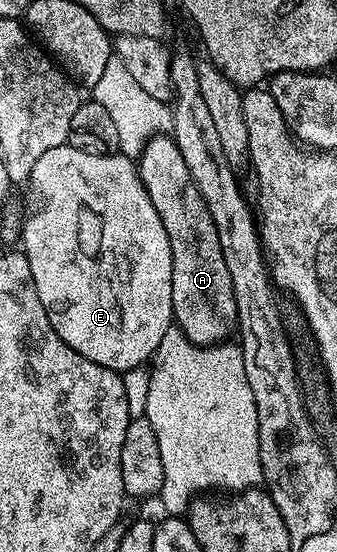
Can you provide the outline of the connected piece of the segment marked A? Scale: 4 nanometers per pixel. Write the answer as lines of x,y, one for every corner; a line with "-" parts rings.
159,135
151,137
149,143
137,154
136,164
144,191
148,191
148,199
152,199
152,207
156,207
156,215
160,215
160,223
164,223
164,231
168,231
168,239
172,243
174,325
181,328
184,336
194,345
208,346
225,342
231,336
229,333
235,332
238,324
232,278
228,275
228,266
224,264
224,251
220,251
220,235
216,235
216,223
212,223
212,215
200,191
196,183
192,183
192,175
188,175
184,155
180,155
180,147
176,147
173,136

